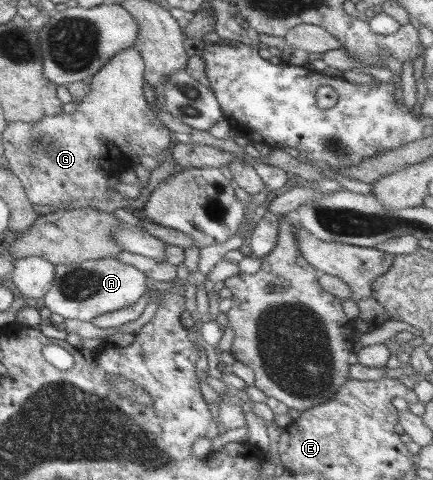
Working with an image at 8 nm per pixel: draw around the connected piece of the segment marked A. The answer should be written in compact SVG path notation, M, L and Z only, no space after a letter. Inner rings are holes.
M111 258L57 265L53 285L43 298L44 307L52 313L63 316L66 323L75 320L91 322L103 314L133 306L148 290L146 278L147 276L136 267Z

